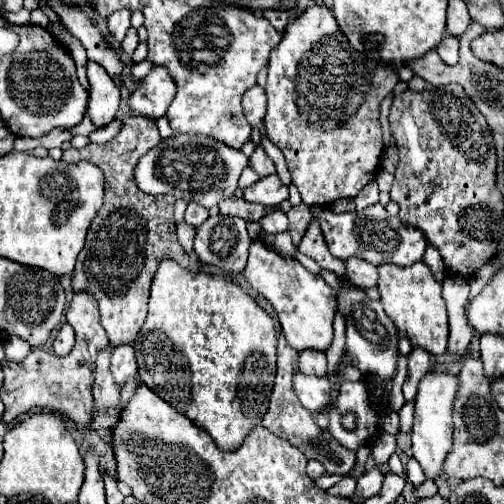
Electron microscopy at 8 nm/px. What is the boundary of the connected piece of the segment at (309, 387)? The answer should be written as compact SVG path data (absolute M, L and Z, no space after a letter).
M296 373L294 389L300 403L310 413L318 413L330 403L330 381L326 377L310 377L304 373Z

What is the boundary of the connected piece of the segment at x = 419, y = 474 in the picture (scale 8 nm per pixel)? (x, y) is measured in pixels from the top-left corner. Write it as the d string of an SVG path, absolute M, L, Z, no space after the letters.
M414 459L408 461L408 465L406 465L406 475L408 475L408 481L410 481L414 487L420 487L420 485L426 481L424 469L422 469L420 463L414 461Z

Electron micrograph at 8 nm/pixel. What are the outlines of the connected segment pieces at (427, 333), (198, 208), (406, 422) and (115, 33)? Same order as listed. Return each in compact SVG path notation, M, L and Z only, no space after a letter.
M384 263L378 265L378 273L378 291L386 315L394 319L414 347L422 347L436 357L444 355L448 345L448 313L442 299L442 283L436 281L430 267L426 263L414 263L412 267Z
M188 203L186 217L184 217L184 221L186 221L188 225L200 227L206 219L208 219L208 209L204 209L202 205L196 205L196 203Z
M406 401L404 405L402 405L402 409L400 409L400 419L402 419L402 433L406 433L406 431L410 431L410 427L412 427L412 405L414 405L414 401Z
M118 9L108 17L108 29L116 41L122 41L126 31L130 29L130 13L128 9Z

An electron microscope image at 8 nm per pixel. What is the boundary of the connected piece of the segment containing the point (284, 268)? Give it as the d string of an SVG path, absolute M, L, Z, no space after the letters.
M254 241L250 245L250 257L244 269L244 277L252 289L260 291L274 305L286 341L292 349L326 351L330 347L334 337L332 319L336 309L336 295L322 277L306 271L298 259L278 255L262 241Z

